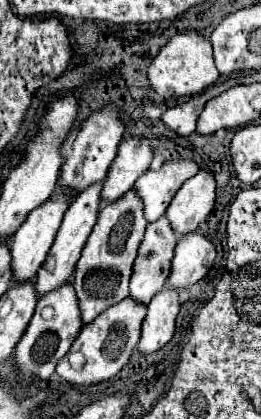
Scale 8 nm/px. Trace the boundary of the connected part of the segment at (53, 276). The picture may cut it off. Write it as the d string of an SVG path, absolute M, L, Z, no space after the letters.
M95 182L93 186L89 186L89 190L85 190L85 194L77 194L77 198L73 200L73 204L69 206L69 210L65 212L65 218L61 222L61 228L55 236L55 242L47 254L47 260L41 264L41 270L37 272L35 284L37 284L37 292L45 294L49 290L59 288L61 284L65 284L75 270L75 264L83 252L83 246L97 222L97 214L99 214L99 206L101 206L101 182Z

